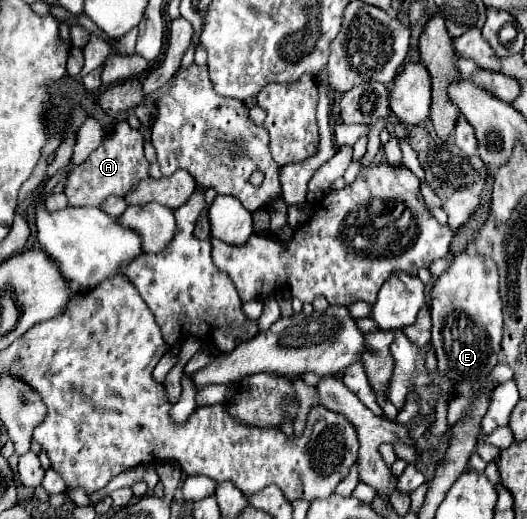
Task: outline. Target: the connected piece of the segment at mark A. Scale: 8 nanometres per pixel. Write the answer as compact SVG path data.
M118 122L102 144L86 158L84 164L76 166L64 186L64 194L68 198L68 206L100 206L108 196L126 196L128 190L140 180L148 178L148 162L142 150L144 138L138 130L130 128L128 122Z

